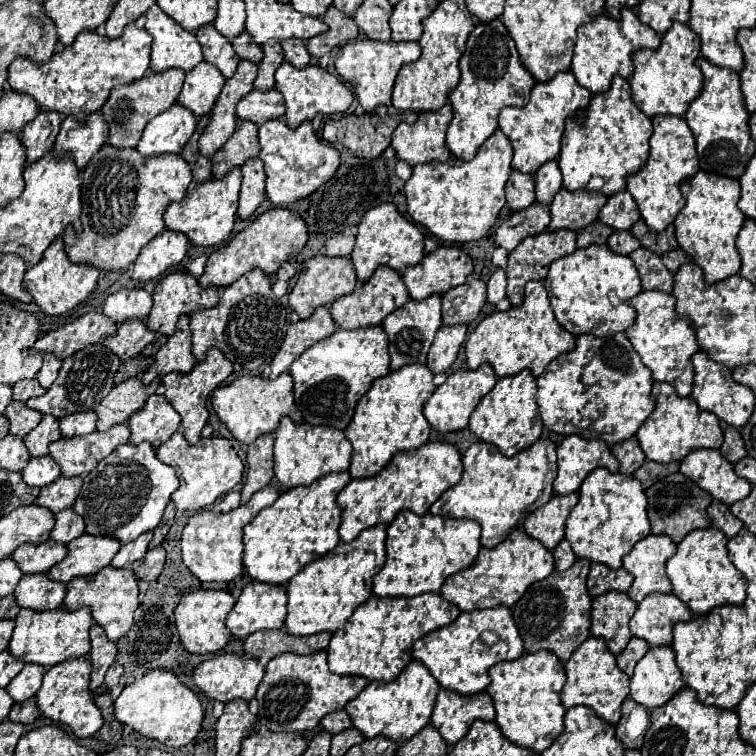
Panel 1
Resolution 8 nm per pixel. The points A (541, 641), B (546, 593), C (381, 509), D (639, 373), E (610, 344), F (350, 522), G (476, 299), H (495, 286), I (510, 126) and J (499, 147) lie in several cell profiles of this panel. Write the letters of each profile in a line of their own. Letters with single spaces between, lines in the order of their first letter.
A B
C F
D E
G
H
I
J

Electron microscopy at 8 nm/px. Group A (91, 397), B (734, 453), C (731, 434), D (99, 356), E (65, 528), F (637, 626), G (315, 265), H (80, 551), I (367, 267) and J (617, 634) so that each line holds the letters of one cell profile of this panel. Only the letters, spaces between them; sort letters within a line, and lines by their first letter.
A D
B C
E
F
G
H
I
J

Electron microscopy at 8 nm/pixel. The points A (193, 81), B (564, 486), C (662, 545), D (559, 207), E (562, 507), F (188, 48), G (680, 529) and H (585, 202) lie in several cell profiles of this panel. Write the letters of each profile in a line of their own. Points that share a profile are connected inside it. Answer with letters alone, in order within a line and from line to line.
A
B
C
D H
E
F
G

